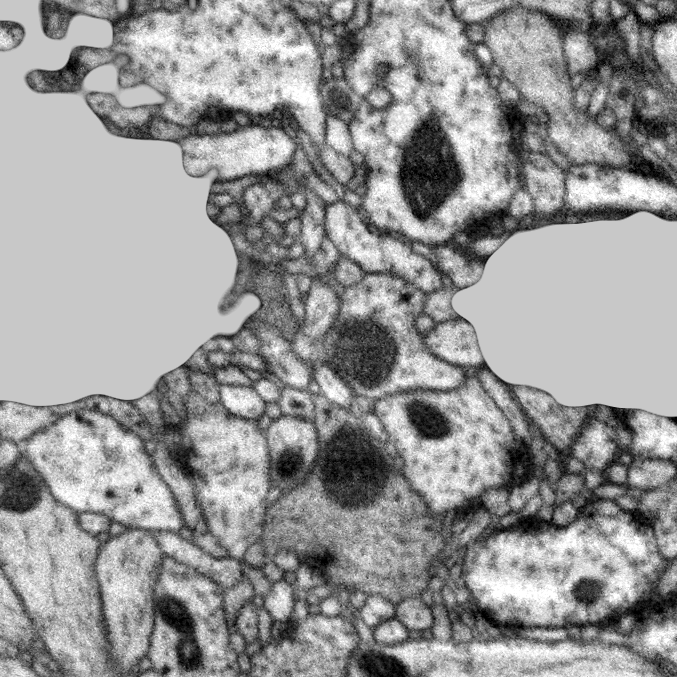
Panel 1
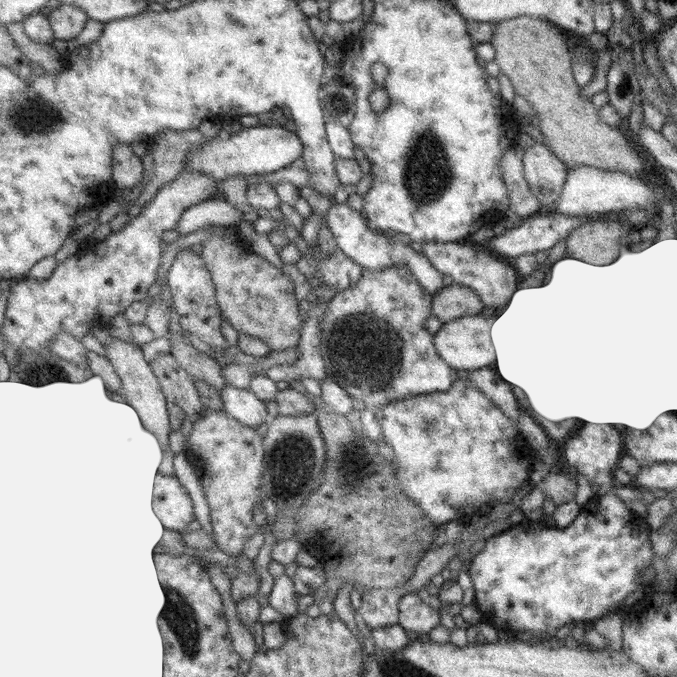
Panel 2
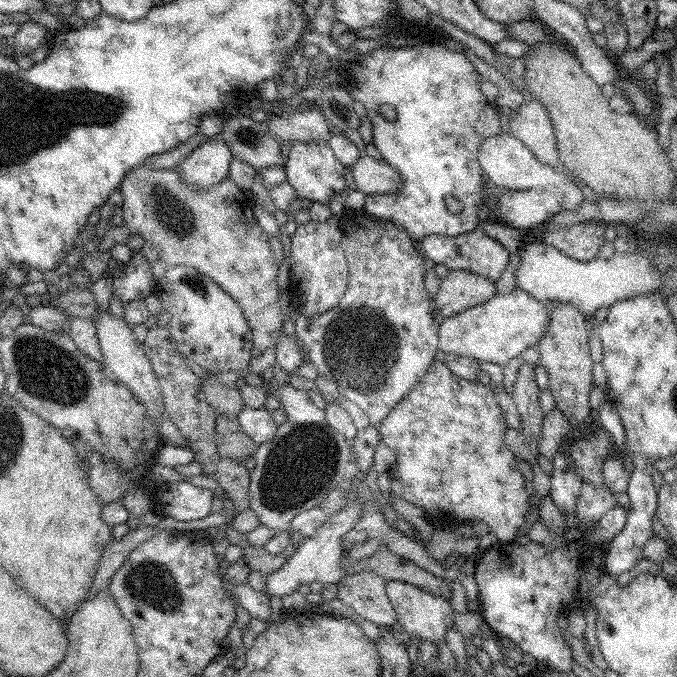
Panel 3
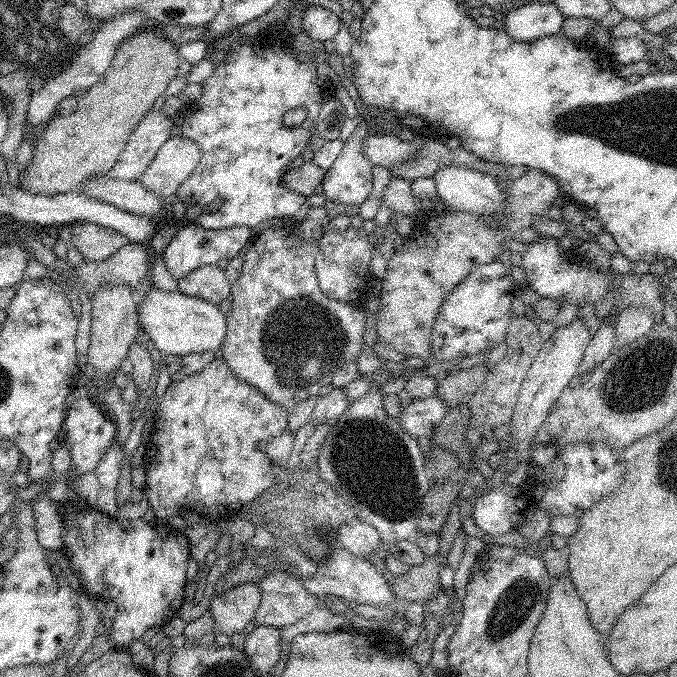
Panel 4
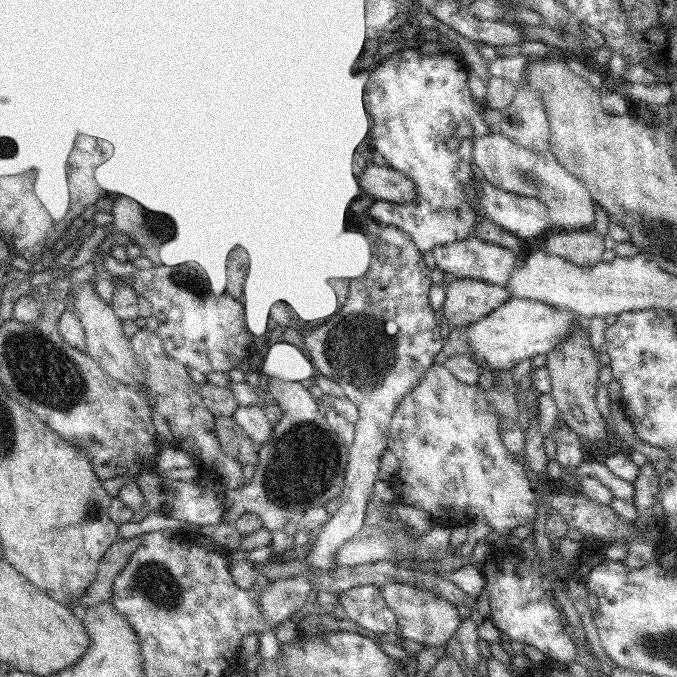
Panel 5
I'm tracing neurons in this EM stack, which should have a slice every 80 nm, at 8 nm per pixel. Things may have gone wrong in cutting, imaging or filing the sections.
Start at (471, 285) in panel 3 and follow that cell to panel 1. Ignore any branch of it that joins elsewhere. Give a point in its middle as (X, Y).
(444, 304)

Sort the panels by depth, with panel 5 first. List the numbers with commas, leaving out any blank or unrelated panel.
5, 3, 4, 2, 1

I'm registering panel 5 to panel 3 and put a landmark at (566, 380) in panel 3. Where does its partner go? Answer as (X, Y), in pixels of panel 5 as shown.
(572, 383)

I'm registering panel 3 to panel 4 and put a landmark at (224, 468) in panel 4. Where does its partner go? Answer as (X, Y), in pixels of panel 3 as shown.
(436, 475)

